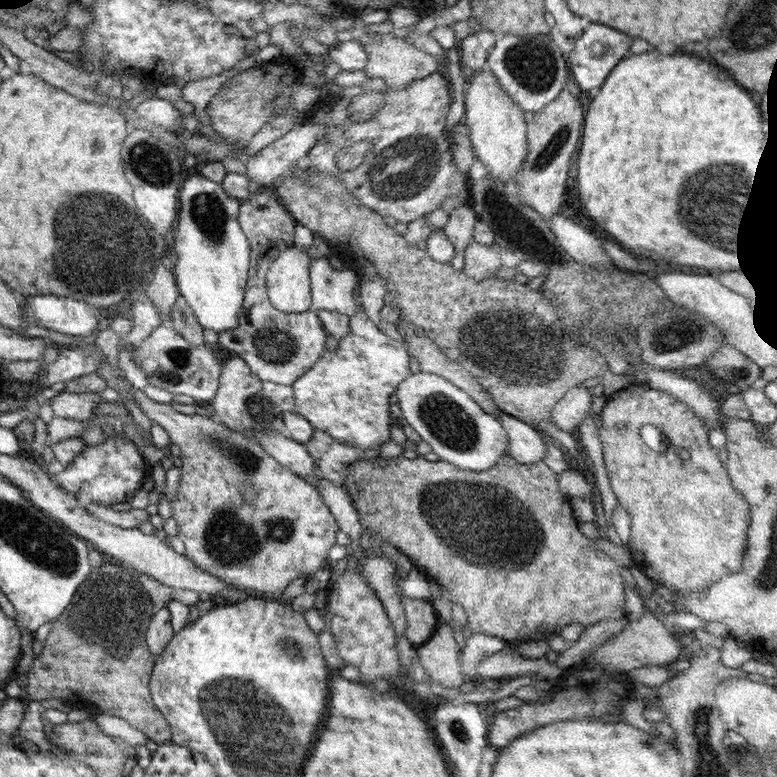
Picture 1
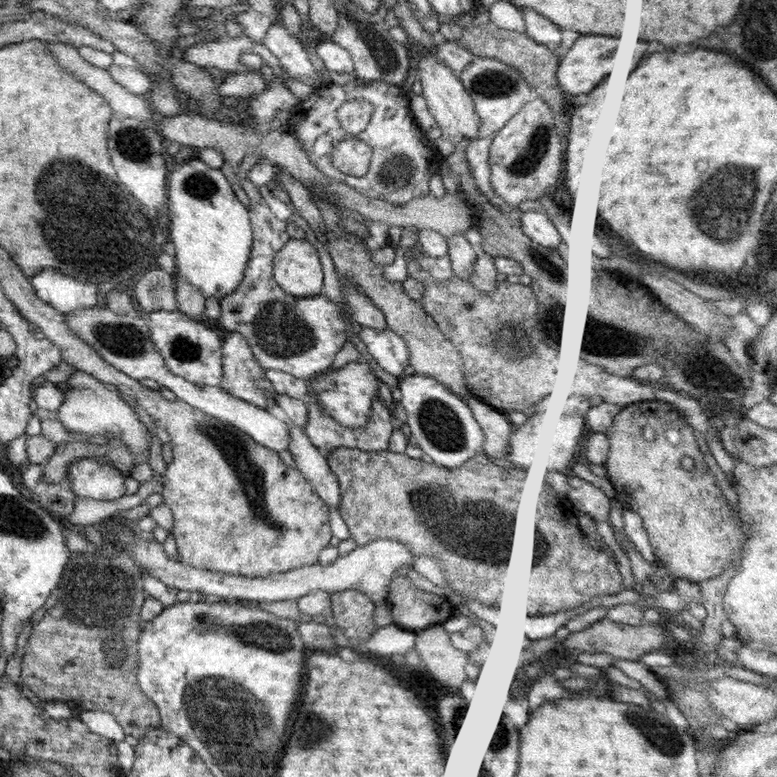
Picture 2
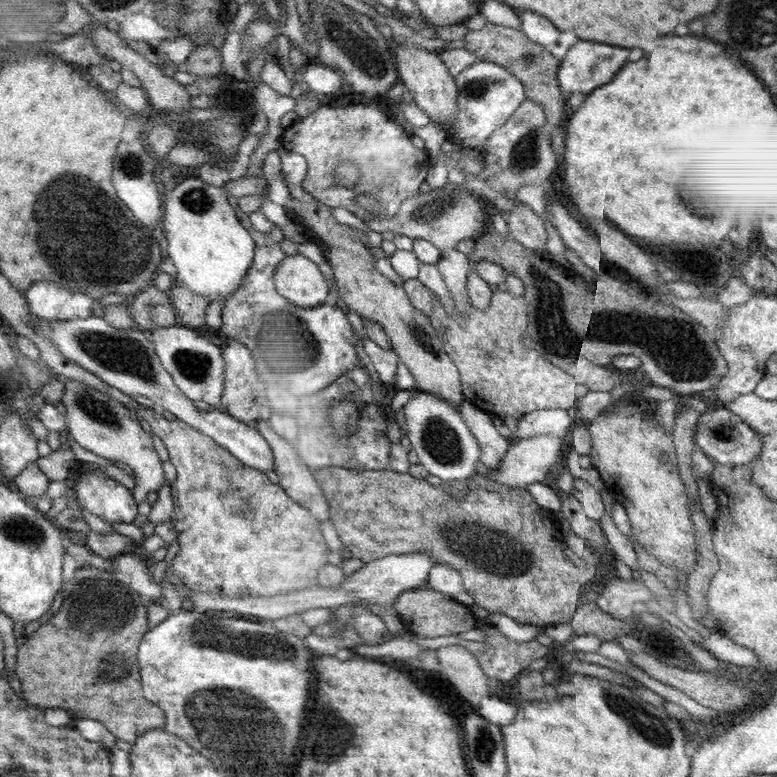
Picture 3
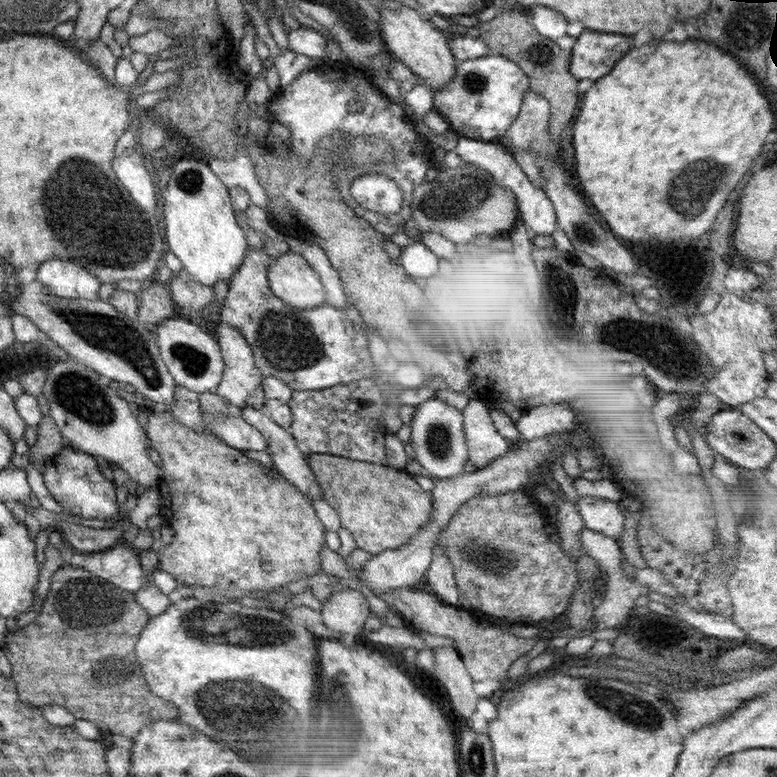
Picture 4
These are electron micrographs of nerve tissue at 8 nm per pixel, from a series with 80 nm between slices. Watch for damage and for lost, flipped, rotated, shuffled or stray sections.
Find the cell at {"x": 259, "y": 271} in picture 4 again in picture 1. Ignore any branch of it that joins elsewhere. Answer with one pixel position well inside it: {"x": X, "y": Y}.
{"x": 278, "y": 346}

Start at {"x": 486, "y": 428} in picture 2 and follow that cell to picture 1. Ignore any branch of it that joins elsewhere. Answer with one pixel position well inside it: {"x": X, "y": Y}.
{"x": 528, "y": 445}

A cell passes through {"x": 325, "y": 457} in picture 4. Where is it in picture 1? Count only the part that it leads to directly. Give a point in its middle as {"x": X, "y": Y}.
{"x": 510, "y": 541}

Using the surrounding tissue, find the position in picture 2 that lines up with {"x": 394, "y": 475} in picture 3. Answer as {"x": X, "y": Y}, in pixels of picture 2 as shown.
{"x": 392, "y": 454}

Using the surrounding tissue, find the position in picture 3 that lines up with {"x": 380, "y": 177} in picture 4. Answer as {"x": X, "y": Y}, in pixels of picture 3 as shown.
{"x": 377, "y": 190}

